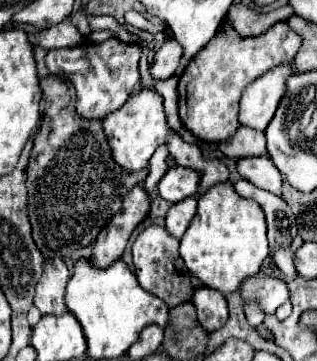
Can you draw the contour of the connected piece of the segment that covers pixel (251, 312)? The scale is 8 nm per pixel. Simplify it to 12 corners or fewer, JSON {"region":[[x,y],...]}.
{"region":[[256,304],[244,306],[246,318],[254,328],[264,321],[265,315]]}

